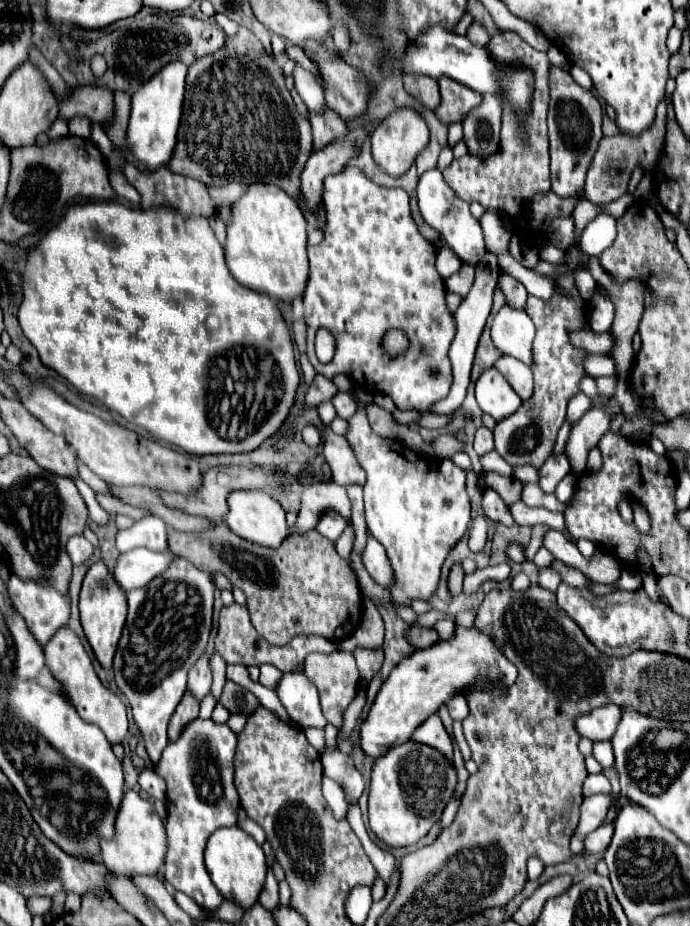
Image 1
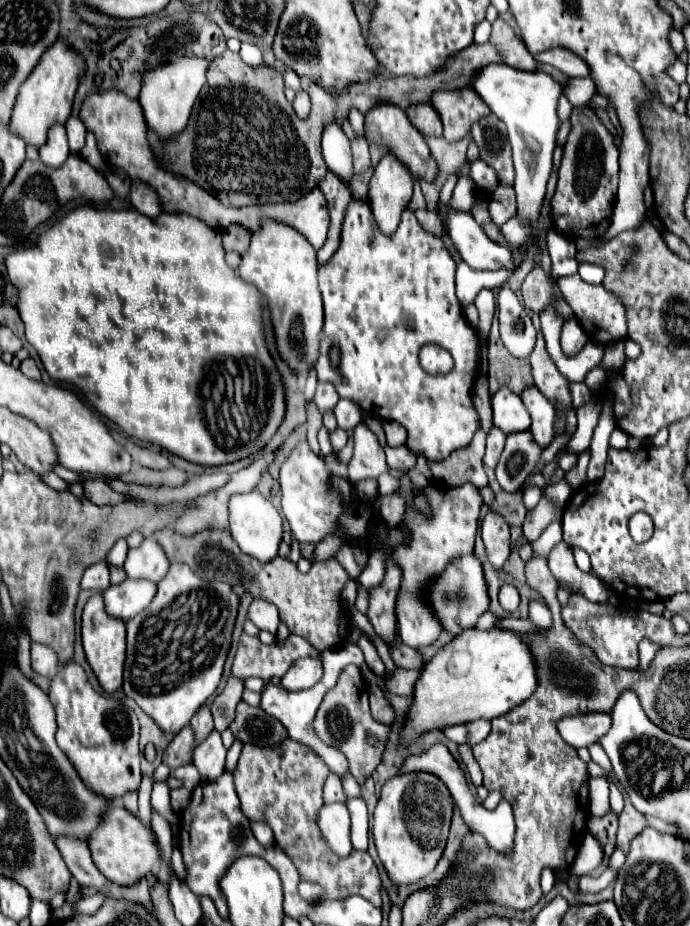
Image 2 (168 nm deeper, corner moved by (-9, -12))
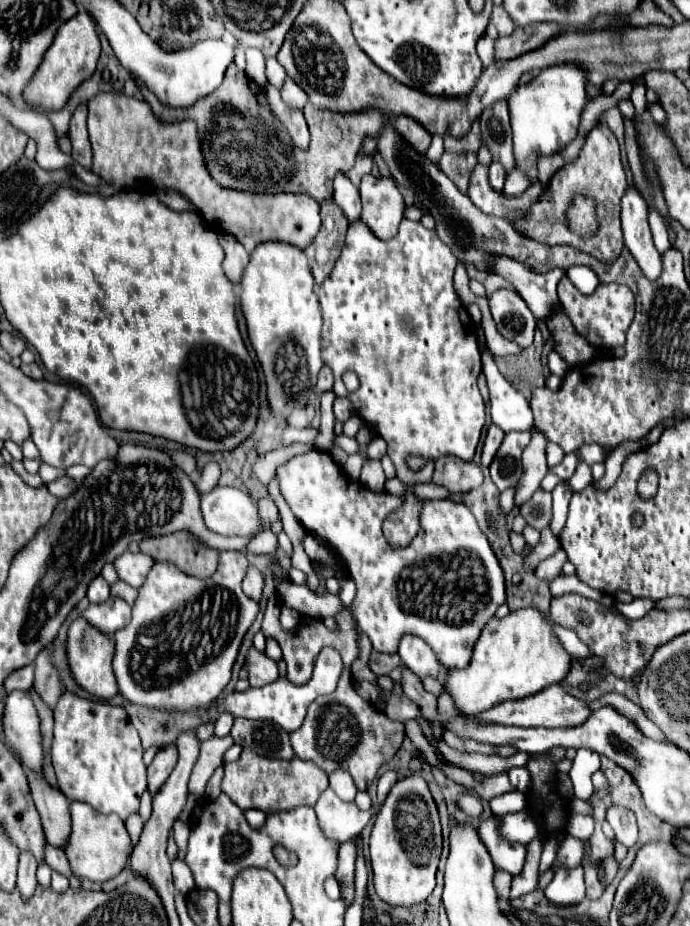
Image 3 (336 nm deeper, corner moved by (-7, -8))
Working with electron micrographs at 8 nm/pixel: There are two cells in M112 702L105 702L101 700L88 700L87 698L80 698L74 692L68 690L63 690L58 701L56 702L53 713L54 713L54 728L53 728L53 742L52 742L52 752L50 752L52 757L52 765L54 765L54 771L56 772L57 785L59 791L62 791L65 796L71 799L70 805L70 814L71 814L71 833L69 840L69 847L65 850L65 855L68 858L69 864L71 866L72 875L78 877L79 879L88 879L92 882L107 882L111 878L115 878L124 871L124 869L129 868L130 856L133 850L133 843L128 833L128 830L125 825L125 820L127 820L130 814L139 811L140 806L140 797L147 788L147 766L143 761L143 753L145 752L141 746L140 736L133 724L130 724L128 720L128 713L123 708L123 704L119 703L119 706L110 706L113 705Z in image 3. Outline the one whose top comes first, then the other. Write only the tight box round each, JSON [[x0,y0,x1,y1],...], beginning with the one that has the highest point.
[[50,690,147,821],[65,801,133,882]]

